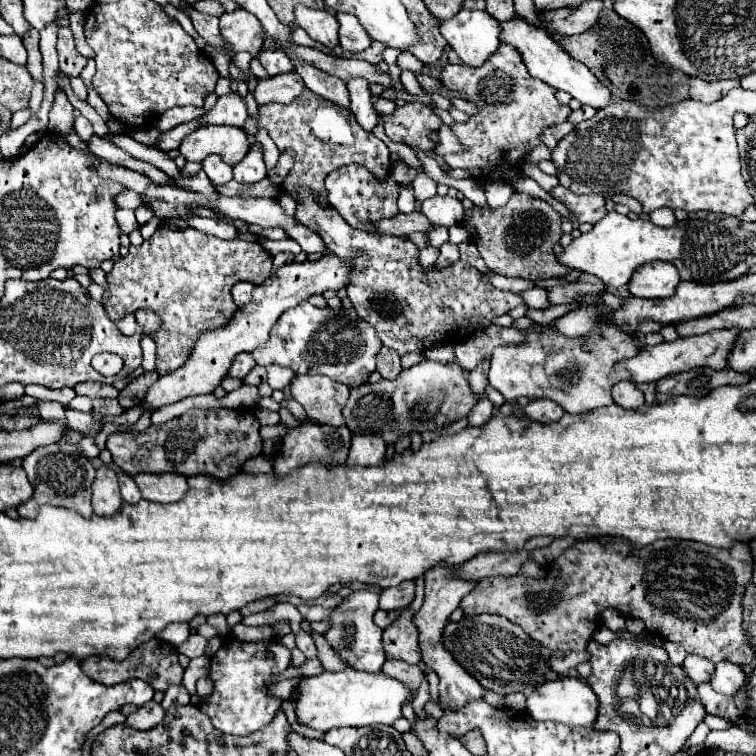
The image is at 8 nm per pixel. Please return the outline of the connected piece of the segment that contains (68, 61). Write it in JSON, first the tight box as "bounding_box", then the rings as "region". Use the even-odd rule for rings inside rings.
{"bounding_box":[58,28,86,76],"region":[[[70,28],[58,30],[58,56],[60,56],[60,70],[68,76],[80,76],[82,68],[86,66],[86,56],[76,50],[74,36]]]}

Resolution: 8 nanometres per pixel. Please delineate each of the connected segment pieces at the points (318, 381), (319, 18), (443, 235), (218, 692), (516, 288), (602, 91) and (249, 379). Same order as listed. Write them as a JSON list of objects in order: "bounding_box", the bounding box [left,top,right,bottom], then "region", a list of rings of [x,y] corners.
[{"bounding_box":[290,376,350,426],"region":[[[294,376],[290,382],[290,392],[294,400],[298,400],[308,418],[316,424],[328,424],[328,426],[342,426],[342,408],[348,400],[350,388],[334,382],[328,376]]]},{"bounding_box":[294,4,338,48],"region":[[[298,4],[294,10],[296,24],[308,32],[308,36],[328,48],[338,46],[338,20],[328,10],[312,10]]]},{"bounding_box":[428,226,449,248],"region":[[[435,226],[428,235],[428,244],[433,248],[440,248],[440,246],[447,242],[449,238],[448,228],[444,226]]]},{"bounding_box":[200,638,290,736],"region":[[[226,638],[220,650],[210,660],[208,676],[214,682],[214,692],[200,702],[200,710],[210,716],[214,728],[232,736],[248,736],[270,724],[280,710],[280,700],[268,694],[272,678],[290,666],[290,650],[278,640],[240,642]]]},{"bounding_box":[490,274,536,294],"region":[[[494,274],[492,278],[490,278],[490,282],[496,286],[496,288],[500,288],[500,290],[506,290],[506,292],[516,292],[516,294],[520,294],[520,292],[524,292],[524,290],[528,290],[528,288],[534,288],[536,286],[536,282],[534,280],[522,280],[522,278],[506,278],[506,276],[500,276],[500,274]]]},{"bounding_box":[500,18,612,110],"region":[[[512,18],[508,22],[502,22],[502,34],[500,40],[506,44],[512,44],[524,58],[526,68],[530,72],[532,78],[538,78],[550,86],[554,86],[556,90],[564,90],[568,92],[572,98],[576,98],[578,102],[592,106],[596,110],[600,110],[602,106],[608,106],[612,102],[612,94],[610,90],[606,90],[606,86],[602,86],[598,82],[598,78],[586,68],[586,64],[574,60],[566,50],[562,50],[546,30],[536,28],[528,22],[524,22],[522,18]]]},{"bounding_box":[244,365,267,386],"region":[[[256,365],[255,368],[247,375],[244,380],[245,384],[259,386],[261,383],[267,382],[266,368]]]}]

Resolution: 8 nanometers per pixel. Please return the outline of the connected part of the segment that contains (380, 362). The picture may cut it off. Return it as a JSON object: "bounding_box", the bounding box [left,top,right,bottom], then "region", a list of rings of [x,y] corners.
{"bounding_box":[376,348,402,380],"region":[[[380,348],[380,352],[376,354],[376,372],[380,372],[380,376],[386,380],[394,380],[402,372],[400,356],[396,354],[396,350]]]}

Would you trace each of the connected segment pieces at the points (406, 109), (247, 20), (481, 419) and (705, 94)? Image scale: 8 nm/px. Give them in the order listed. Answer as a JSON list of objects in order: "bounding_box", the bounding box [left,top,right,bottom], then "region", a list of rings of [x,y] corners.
[{"bounding_box":[384,103,440,150],"region":[[[421,103],[397,106],[392,116],[384,116],[386,136],[394,142],[408,144],[414,150],[434,150],[428,132],[440,128],[440,118],[431,108]]]},{"bounding_box":[220,10,262,54],"region":[[[236,10],[236,12],[230,12],[230,14],[222,14],[220,16],[220,34],[226,42],[226,48],[234,50],[234,52],[250,52],[250,54],[258,54],[260,48],[262,48],[262,28],[260,28],[260,22],[256,16],[252,16],[250,12],[246,10]]]},{"bounding_box":[468,398,494,426],"region":[[[480,398],[478,404],[468,414],[468,426],[482,426],[492,418],[492,412],[494,412],[494,404],[490,400]]]},{"bounding_box":[688,78,740,102],"region":[[[688,78],[688,90],[690,98],[700,100],[700,102],[714,102],[728,94],[732,88],[740,86],[738,80],[716,80],[716,82],[706,82],[700,78]]]}]

